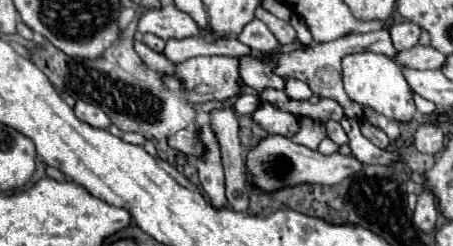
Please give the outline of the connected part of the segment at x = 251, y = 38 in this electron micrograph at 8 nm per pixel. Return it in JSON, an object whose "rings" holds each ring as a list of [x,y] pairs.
{"rings":[[[259,19],[249,21],[245,25],[245,29],[237,35],[237,39],[243,45],[247,45],[253,51],[259,51],[259,53],[269,53],[269,51],[273,51],[279,45],[275,35],[269,31],[269,27],[263,21],[259,21]]]}

